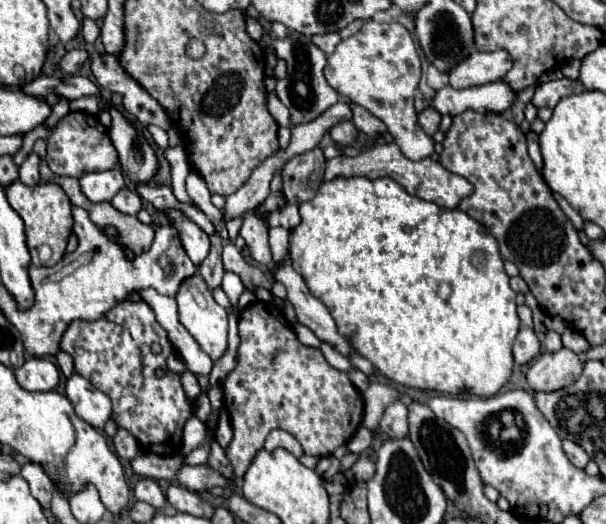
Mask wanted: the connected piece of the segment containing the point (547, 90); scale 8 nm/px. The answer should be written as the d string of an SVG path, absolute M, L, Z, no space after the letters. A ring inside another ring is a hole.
M561 78L561 80L551 80L545 84L539 84L535 94L533 94L533 104L537 108L547 106L547 108L555 108L557 102L563 96L571 96L571 94L581 94L585 88L579 80L569 80L569 78Z

